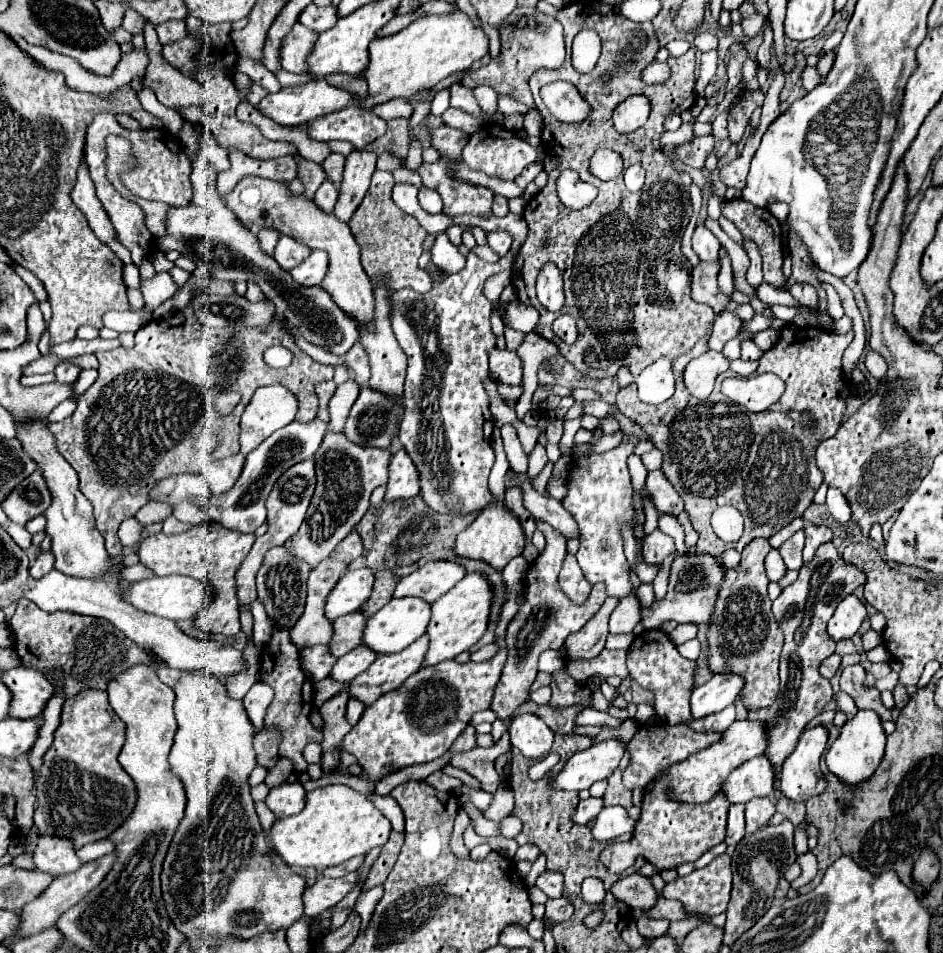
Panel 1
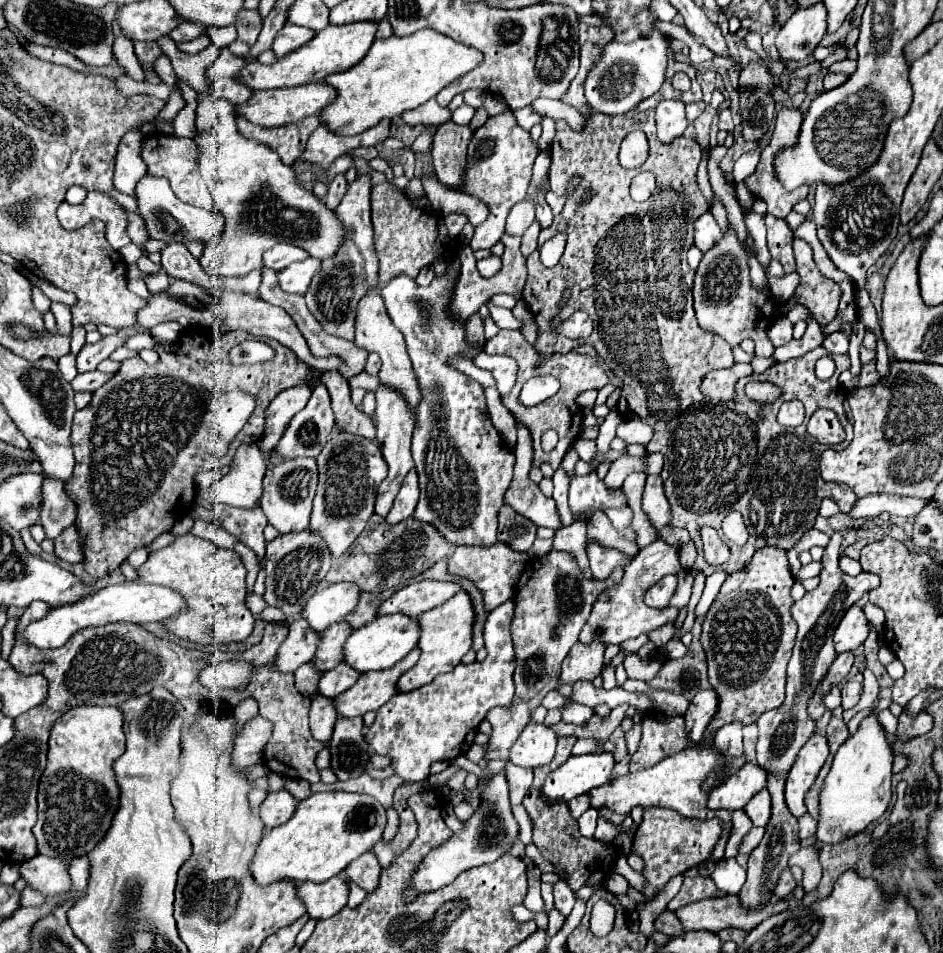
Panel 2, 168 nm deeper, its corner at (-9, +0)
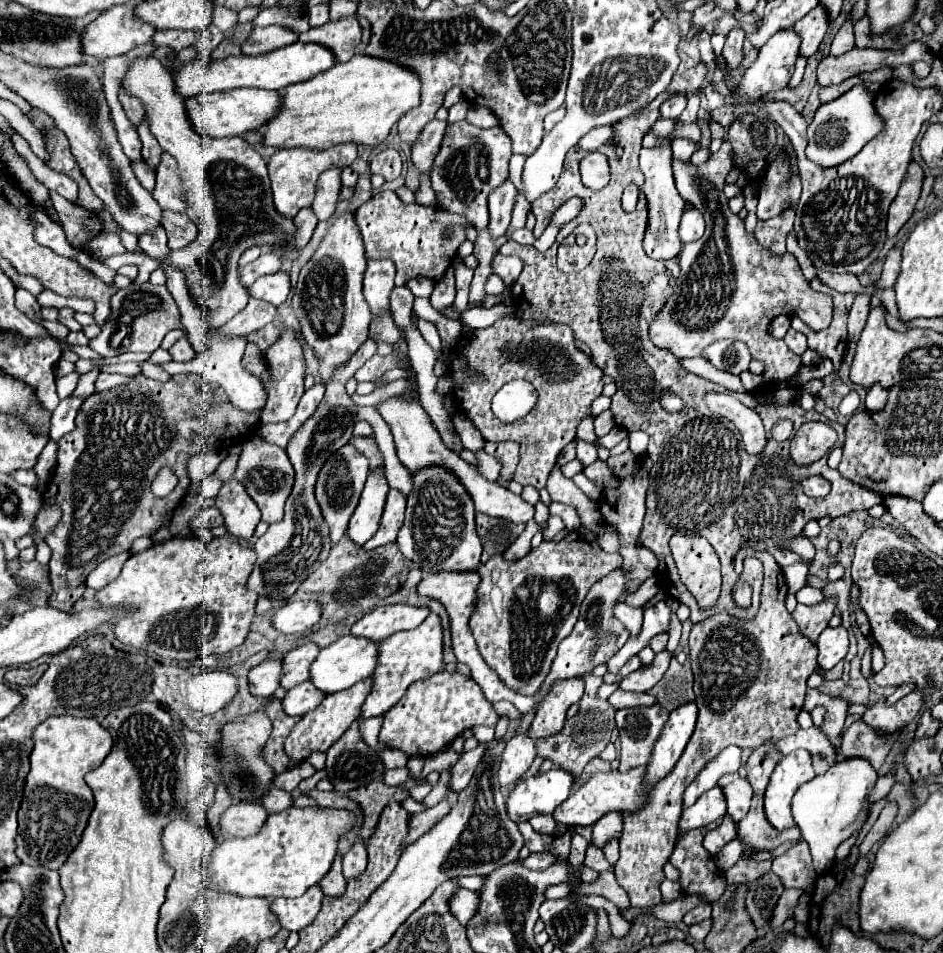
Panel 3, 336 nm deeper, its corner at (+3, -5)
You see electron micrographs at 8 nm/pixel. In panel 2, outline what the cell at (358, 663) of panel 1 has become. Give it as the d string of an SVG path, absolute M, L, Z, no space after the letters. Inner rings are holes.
M341 662L337 668L325 672L319 680L319 694L327 696L327 698L335 698L341 692L345 692L347 688L351 688L357 682L357 676L361 672L353 672L353 668L349 668L349 664Z

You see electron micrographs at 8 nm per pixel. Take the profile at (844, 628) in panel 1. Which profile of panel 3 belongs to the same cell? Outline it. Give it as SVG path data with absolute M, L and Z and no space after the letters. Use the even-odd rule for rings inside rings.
M841 625L835 629L827 627L817 641L817 649L819 649L819 657L817 657L819 669L821 671L833 669L847 655L847 649L849 649L847 631Z

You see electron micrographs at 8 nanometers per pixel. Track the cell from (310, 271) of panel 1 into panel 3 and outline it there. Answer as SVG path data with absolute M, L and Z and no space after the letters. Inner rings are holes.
M277 271L273 275L265 275L261 279L257 279L253 285L247 287L249 295L255 299L263 299L275 307L279 307L281 303L285 303L291 285L289 285L289 275L283 271Z

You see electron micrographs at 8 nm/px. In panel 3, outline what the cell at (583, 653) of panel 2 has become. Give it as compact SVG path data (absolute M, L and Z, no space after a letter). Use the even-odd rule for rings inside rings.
M581 677L557 681L551 687L551 691L547 693L545 701L539 705L535 721L527 735L533 737L533 741L537 741L537 739L549 737L553 733L559 733L563 729L567 709L573 703L577 703L581 697L583 697L583 679Z

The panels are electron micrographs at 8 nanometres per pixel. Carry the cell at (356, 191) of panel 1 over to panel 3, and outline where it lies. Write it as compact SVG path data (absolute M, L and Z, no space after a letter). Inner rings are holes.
M343 213L333 227L329 227L313 259L301 269L299 283L293 297L293 311L301 323L301 333L319 361L321 383L327 383L335 369L345 365L349 357L369 337L371 311L363 297L363 271L365 271L363 239L357 231L355 217Z

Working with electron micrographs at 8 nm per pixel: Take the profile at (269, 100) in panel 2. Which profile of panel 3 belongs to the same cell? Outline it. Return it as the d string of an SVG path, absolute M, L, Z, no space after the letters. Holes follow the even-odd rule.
M233 89L233 91L217 91L209 95L197 95L185 99L185 113L195 133L207 137L229 137L243 135L247 131L259 129L265 125L281 103L281 93L265 91L265 89Z

